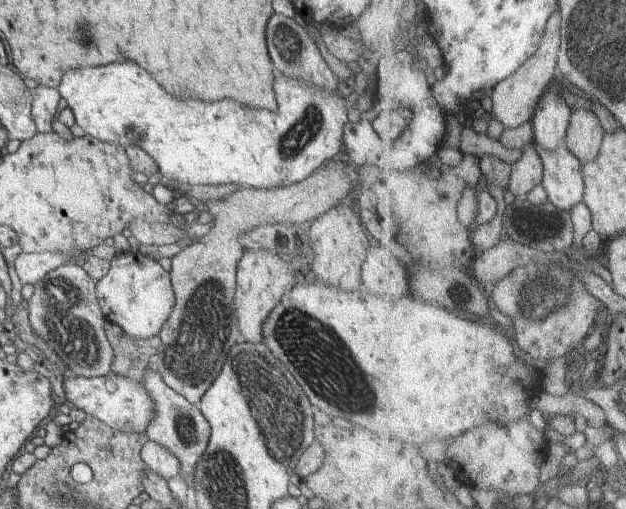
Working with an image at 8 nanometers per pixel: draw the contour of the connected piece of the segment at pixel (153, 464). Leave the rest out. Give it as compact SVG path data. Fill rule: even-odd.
M148 440L141 449L141 458L149 471L157 473L168 481L181 471L180 460L164 446Z

